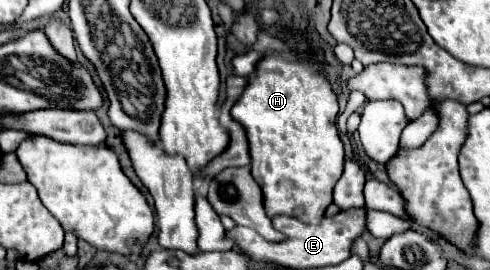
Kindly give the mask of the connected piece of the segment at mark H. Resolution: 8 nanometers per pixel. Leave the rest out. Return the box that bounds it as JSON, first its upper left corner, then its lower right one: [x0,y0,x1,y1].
[231,34,343,224]

